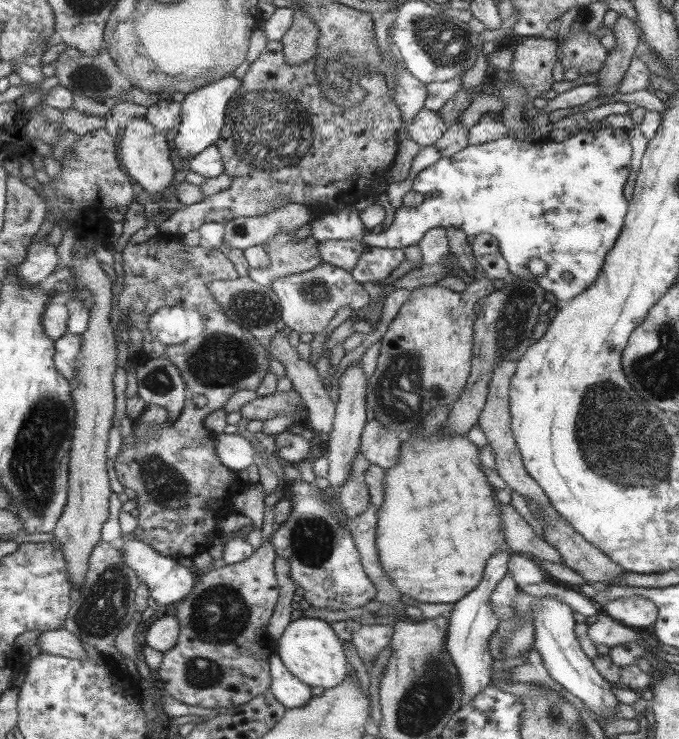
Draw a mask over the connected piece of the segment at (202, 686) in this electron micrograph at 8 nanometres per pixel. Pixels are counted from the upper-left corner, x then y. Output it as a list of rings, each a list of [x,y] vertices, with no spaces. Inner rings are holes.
[[[271,541],[263,542],[259,548],[254,550],[254,554],[246,560],[236,563],[235,565],[225,565],[217,570],[205,572],[205,574],[197,577],[193,591],[188,597],[177,604],[174,617],[180,622],[180,632],[178,640],[172,649],[166,650],[163,655],[162,662],[154,674],[158,690],[168,692],[175,700],[179,700],[187,706],[200,706],[201,708],[225,708],[230,709],[244,702],[251,701],[253,697],[264,692],[269,688],[269,636],[267,636],[268,626],[270,621],[269,616],[272,616],[273,608],[276,608],[277,602],[277,584],[276,576],[273,576],[273,560],[275,560],[275,548]]]

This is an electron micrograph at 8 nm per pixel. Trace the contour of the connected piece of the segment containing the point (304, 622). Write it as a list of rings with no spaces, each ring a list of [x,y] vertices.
[[[300,616],[290,621],[278,640],[276,654],[289,672],[310,688],[313,686],[321,686],[324,689],[335,688],[344,681],[347,674],[343,644],[325,621],[320,619]]]

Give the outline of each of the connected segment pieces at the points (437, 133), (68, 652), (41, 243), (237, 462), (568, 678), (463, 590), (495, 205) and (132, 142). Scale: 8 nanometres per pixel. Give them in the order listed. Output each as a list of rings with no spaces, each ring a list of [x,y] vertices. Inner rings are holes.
[[[423,108],[409,125],[403,126],[409,138],[423,147],[435,144],[435,141],[442,137],[445,124],[435,113]]]
[[[67,629],[45,631],[38,642],[41,652],[61,655],[74,660],[89,660],[87,650],[83,651],[83,641]]]
[[[46,236],[32,243],[25,262],[20,266],[20,277],[24,285],[37,286],[61,267],[57,245],[48,244]]]
[[[237,432],[232,434],[219,433],[214,435],[216,457],[229,470],[241,476],[253,462],[254,449],[244,437]]]
[[[554,597],[533,598],[531,603],[534,612],[535,634],[532,648],[537,650],[541,659],[542,666],[545,668],[553,682],[561,684],[567,692],[570,692],[579,698],[585,705],[585,708],[603,718],[613,718],[614,706],[619,704],[613,690],[612,684],[603,680],[599,673],[593,670],[591,662],[587,656],[583,656],[575,636],[573,636],[573,618],[571,618],[571,609]]]
[[[419,425],[410,432],[407,439],[402,440],[400,444],[400,453],[397,464],[393,468],[385,470],[383,479],[384,498],[379,509],[376,510],[376,549],[377,560],[381,563],[381,570],[394,582],[393,586],[397,588],[399,594],[407,595],[412,600],[419,603],[427,604],[455,604],[465,597],[465,594],[471,593],[484,578],[484,567],[487,565],[489,558],[497,552],[503,550],[507,554],[511,554],[511,549],[504,538],[504,524],[500,519],[500,506],[497,501],[497,494],[493,488],[493,482],[489,482],[489,478],[485,477],[485,470],[481,470],[481,466],[486,466],[483,453],[466,434],[461,436],[440,436],[438,431],[432,435],[418,435],[420,432]]]
[[[617,128],[615,130],[597,131],[596,129],[590,132],[579,132],[574,130],[567,139],[561,142],[555,142],[549,139],[544,139],[537,142],[517,142],[515,138],[502,137],[494,141],[487,141],[486,143],[481,143],[480,145],[467,145],[459,153],[452,154],[450,157],[440,157],[435,163],[425,167],[422,171],[419,171],[415,178],[413,178],[411,190],[420,193],[423,196],[431,194],[431,192],[439,192],[439,196],[436,198],[426,196],[422,200],[419,206],[400,206],[396,208],[393,220],[385,230],[380,233],[374,234],[365,228],[364,223],[359,220],[358,213],[355,211],[353,204],[347,205],[342,209],[333,209],[325,212],[325,214],[319,214],[314,217],[311,221],[310,236],[316,239],[316,242],[323,242],[324,240],[360,240],[364,246],[369,246],[371,248],[390,248],[390,249],[402,249],[403,247],[409,246],[413,243],[418,243],[421,237],[430,228],[447,228],[452,226],[453,228],[458,228],[462,230],[467,236],[477,236],[477,234],[490,234],[496,241],[500,252],[500,255],[505,259],[508,264],[508,271],[510,276],[513,276],[516,280],[529,281],[534,280],[531,277],[530,272],[527,270],[525,263],[529,258],[538,258],[542,260],[547,265],[546,275],[541,276],[537,279],[538,285],[544,290],[544,292],[551,292],[556,298],[558,307],[567,304],[572,298],[578,296],[592,286],[593,282],[596,281],[598,277],[597,274],[601,273],[602,266],[604,266],[605,257],[612,250],[613,245],[616,244],[620,233],[622,232],[624,226],[624,218],[628,212],[629,203],[625,198],[623,198],[623,186],[629,174],[629,160],[631,160],[631,146],[629,146],[629,138],[627,138],[627,132],[625,129]],[[563,272],[571,274],[569,280],[564,280]]]
[[[143,117],[132,118],[128,126],[120,131],[121,164],[125,167],[125,172],[151,197],[161,197],[161,193],[165,188],[169,189],[173,182],[173,164],[169,160],[169,148],[165,138],[160,132],[155,132],[152,124],[147,123]]]

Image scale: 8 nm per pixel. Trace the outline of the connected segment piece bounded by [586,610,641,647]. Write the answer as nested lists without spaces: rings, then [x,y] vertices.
[[[600,610],[596,613],[597,620],[587,627],[586,634],[589,640],[596,644],[605,646],[617,646],[629,641],[641,641],[635,631],[629,627],[619,624],[610,616],[605,615]]]

